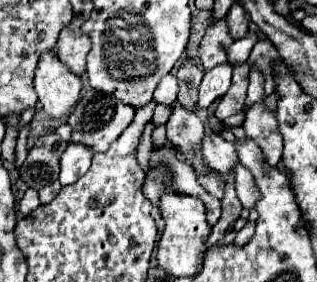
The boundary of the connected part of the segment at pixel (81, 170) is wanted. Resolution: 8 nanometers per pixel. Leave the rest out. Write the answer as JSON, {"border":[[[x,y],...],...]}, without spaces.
{"border":[[[68,145],[68,149],[60,157],[60,183],[72,185],[74,181],[78,181],[90,167],[92,155],[94,153],[84,145]]]}

